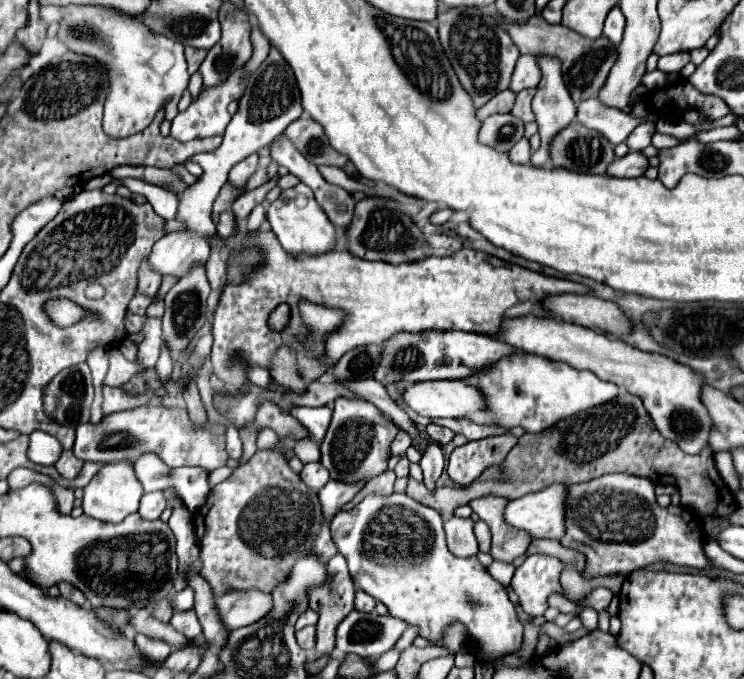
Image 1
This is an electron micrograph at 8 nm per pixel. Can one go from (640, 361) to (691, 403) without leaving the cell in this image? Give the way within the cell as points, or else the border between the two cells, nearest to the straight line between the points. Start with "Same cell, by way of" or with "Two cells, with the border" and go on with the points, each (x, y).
Same cell, by way of (669, 381)

